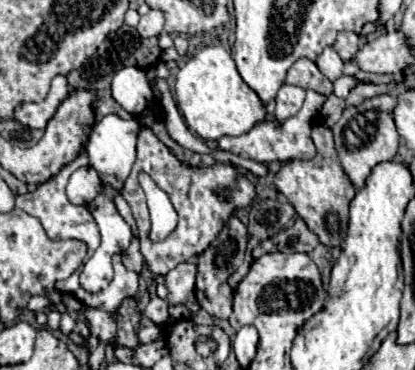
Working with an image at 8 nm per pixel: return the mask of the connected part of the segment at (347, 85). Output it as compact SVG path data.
M343 75L333 82L333 94L339 98L346 99L356 83L358 83L358 81L356 81L353 76Z

